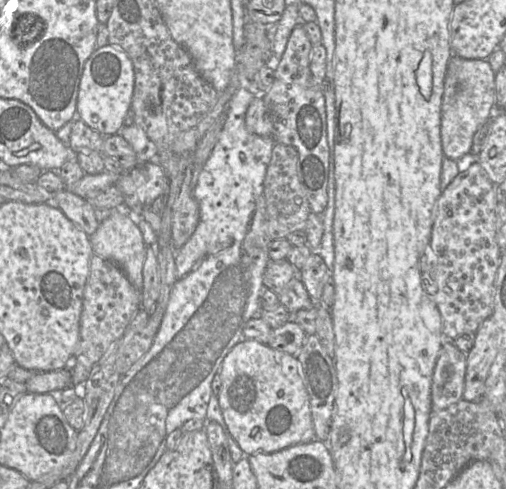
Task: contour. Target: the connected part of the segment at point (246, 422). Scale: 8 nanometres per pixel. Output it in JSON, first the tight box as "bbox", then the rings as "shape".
{"bbox":[219,340,316,455],"shape":[[[256,340],[238,342],[225,356],[220,370],[219,406],[225,424],[246,455],[273,453],[316,438],[310,400],[296,356]]]}

